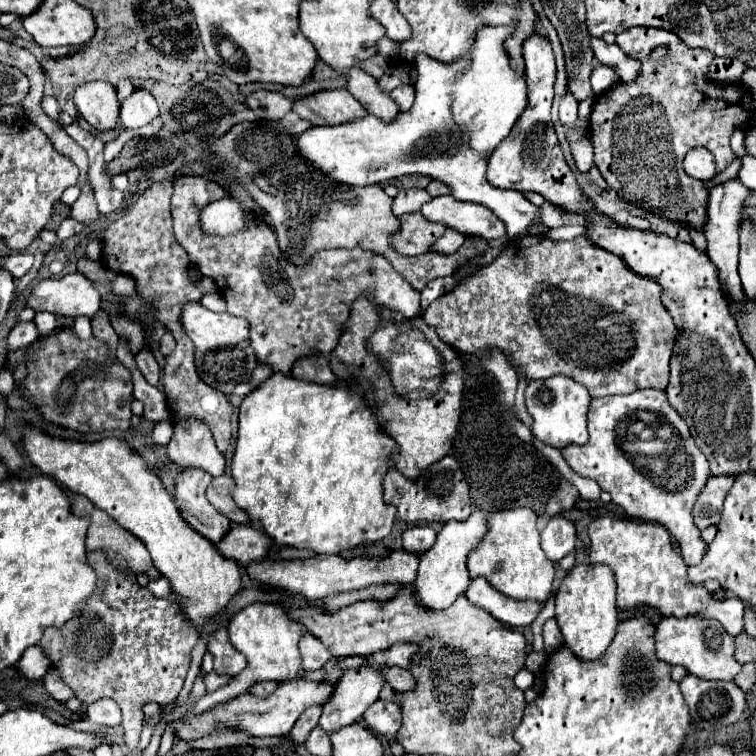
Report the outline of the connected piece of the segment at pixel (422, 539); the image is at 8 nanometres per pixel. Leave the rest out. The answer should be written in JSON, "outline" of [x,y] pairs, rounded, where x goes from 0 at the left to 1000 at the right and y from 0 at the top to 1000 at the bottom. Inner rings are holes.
{"outline":[[[553,694],[553,697],[545,697],[545,700],[534,702],[534,710],[532,713],[534,713],[534,726],[537,729],[558,734],[558,731],[563,731],[574,721],[577,702],[569,700],[569,697]]]}

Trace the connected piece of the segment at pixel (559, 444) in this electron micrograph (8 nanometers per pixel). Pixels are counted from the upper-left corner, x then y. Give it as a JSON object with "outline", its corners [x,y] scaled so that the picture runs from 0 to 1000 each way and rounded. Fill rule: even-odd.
{"outline":[[[735,496],[725,499],[722,507],[704,504],[696,517],[696,541],[704,549],[704,573],[706,578],[728,591],[746,594],[751,589],[772,589],[778,583],[778,567],[775,567],[775,544],[778,544],[778,515],[767,512],[762,504]],[[717,517],[725,517],[725,533],[717,530]]]}

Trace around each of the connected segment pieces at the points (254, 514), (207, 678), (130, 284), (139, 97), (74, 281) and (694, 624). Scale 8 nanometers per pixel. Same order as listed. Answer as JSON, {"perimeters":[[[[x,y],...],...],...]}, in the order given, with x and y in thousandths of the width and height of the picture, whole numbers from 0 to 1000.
{"perimeters":[[[[360,493],[360,499],[347,512],[328,520],[317,536],[315,578],[312,578],[312,594],[307,602],[307,631],[312,639],[307,649],[307,660],[328,679],[331,694],[352,705],[365,721],[389,724],[389,726],[413,726],[415,731],[452,731],[455,726],[468,726],[474,721],[505,716],[519,702],[524,673],[519,668],[511,668],[505,660],[505,634],[508,634],[508,623],[513,623],[513,612],[519,602],[524,599],[524,586],[508,578],[508,570],[503,570],[503,562],[497,560],[497,546],[489,544],[481,528],[476,528],[476,517],[471,517],[471,512],[450,509],[447,517],[437,517],[437,515],[439,512],[418,512],[415,507],[397,507],[389,499]]],[[[275,890],[275,893],[270,893],[270,903],[272,903],[272,911],[275,914],[286,914],[288,909],[294,909],[296,903],[302,903],[304,901],[304,896],[299,896],[299,893],[288,893],[288,890]]],[[[156,364],[151,372],[148,372],[148,385],[153,393],[172,393],[180,388],[180,377],[177,377],[177,369],[175,366],[167,366],[167,364]]],[[[180,118],[175,128],[161,134],[159,163],[167,171],[183,171],[209,155],[209,136],[193,118]]],[[[98,361],[82,369],[53,372],[37,396],[37,406],[95,422],[106,417],[122,422],[132,411],[132,390],[119,369]]],[[[878,816],[868,827],[868,869],[886,880],[902,880],[910,885],[910,890],[926,898],[968,901],[981,885],[971,869],[971,858],[971,843],[963,840],[947,819]]]]}

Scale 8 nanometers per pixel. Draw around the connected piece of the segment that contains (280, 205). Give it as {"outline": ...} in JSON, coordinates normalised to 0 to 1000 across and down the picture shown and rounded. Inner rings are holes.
{"outline":[[[347,160],[341,165],[315,163],[296,181],[278,187],[278,194],[283,197],[283,205],[294,210],[288,229],[304,231],[315,242],[320,242],[320,247],[339,263],[339,269],[360,287],[370,332],[376,343],[384,345],[386,351],[405,351],[426,329],[479,327],[508,337],[519,348],[519,353],[524,353],[524,358],[529,358],[529,364],[534,364],[534,369],[545,374],[550,385],[558,385],[566,372],[598,364],[606,356],[606,351],[616,348],[632,335],[640,335],[646,324],[640,316],[616,316],[608,332],[598,337],[569,332],[553,340],[534,340],[524,335],[516,324],[516,313],[529,303],[529,290],[519,282],[519,261],[513,261],[508,250],[500,245],[489,247],[447,245],[439,242],[439,237],[423,231],[421,226],[413,226],[413,221],[407,221],[407,216],[402,216],[392,205],[389,181],[373,173],[370,160],[368,163]],[[336,226],[352,229],[370,247],[368,258],[362,261],[349,258],[333,242]]]}

